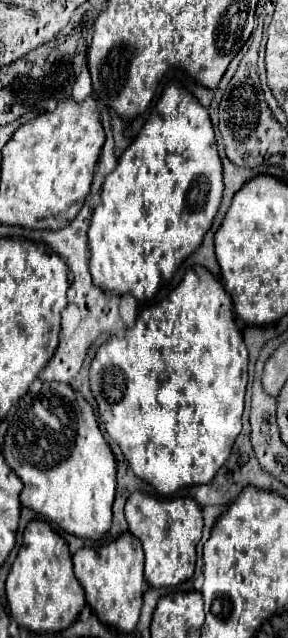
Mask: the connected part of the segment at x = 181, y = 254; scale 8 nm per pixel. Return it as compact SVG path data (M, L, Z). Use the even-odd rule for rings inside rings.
M168 86L136 140L124 150L118 166L106 176L100 204L88 228L90 274L94 286L118 296L132 294L138 302L152 298L174 276L178 266L200 246L222 198L222 164L216 150L208 110L182 86Z

